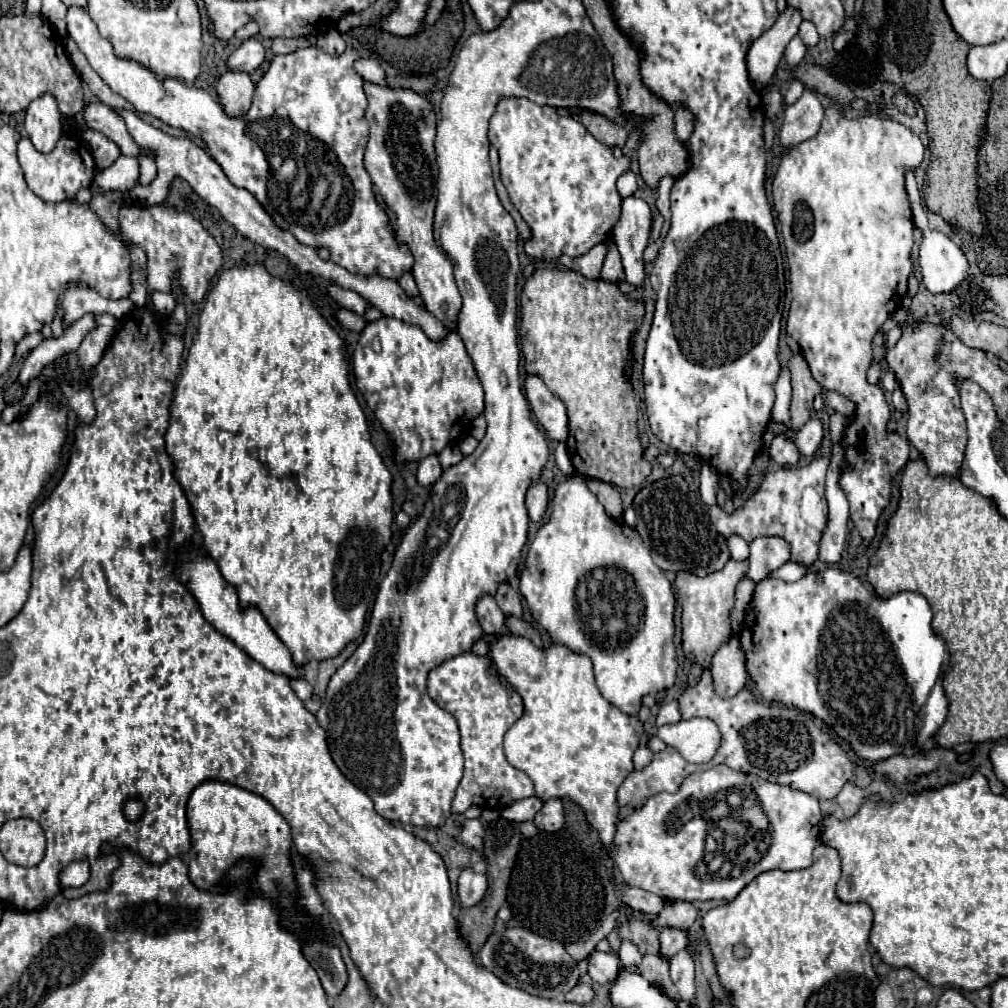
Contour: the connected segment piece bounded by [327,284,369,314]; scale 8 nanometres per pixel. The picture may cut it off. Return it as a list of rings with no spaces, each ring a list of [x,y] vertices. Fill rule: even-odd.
[[[329,284],[327,292],[339,306],[343,306],[343,308],[355,312],[355,314],[363,314],[367,310],[367,306],[369,306],[359,294],[351,292],[351,290],[345,290],[345,288],[337,286],[337,284]]]

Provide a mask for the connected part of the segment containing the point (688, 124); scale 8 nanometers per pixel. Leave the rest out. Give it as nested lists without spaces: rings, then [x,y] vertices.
[[[677,104],[675,124],[677,124],[677,138],[683,146],[687,146],[687,142],[693,134],[693,122],[695,122],[695,114],[689,108],[685,108],[683,104]]]

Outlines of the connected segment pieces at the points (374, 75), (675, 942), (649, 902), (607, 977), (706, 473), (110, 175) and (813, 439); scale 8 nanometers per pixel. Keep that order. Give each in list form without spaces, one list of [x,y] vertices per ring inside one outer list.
[[[357,58],[357,60],[355,60],[355,64],[353,64],[353,70],[355,70],[363,80],[379,82],[381,86],[385,86],[385,72],[383,72],[383,68],[379,66],[379,62],[377,62],[377,60]]]
[[[665,928],[659,934],[659,944],[661,944],[661,956],[671,958],[679,950],[687,948],[687,930],[683,930],[683,928]]]
[[[621,884],[621,896],[623,896],[623,902],[629,904],[633,910],[639,910],[645,914],[657,914],[665,904],[657,894],[629,884]]]
[[[593,950],[587,960],[587,970],[595,982],[607,984],[607,982],[615,980],[615,974],[619,974],[619,970],[623,970],[623,966],[615,954]]]
[[[703,464],[701,468],[701,500],[705,504],[715,504],[715,490],[717,490],[717,480],[719,480],[719,472],[715,466],[711,464]]]
[[[119,156],[109,168],[95,174],[89,188],[81,190],[75,200],[77,202],[89,202],[95,194],[105,192],[129,192],[139,180],[139,162],[131,156]]]
[[[813,418],[793,436],[793,442],[801,456],[813,456],[821,440],[823,440],[823,426],[819,420],[813,420]]]

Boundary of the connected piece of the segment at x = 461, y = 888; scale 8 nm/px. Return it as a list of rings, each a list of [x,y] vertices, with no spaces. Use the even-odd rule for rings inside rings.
[[[465,868],[457,880],[457,896],[459,896],[459,904],[463,908],[475,906],[483,894],[487,890],[487,878],[485,874],[477,874],[471,868]]]

